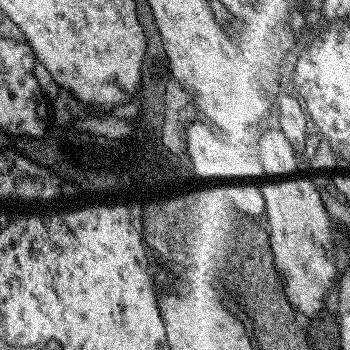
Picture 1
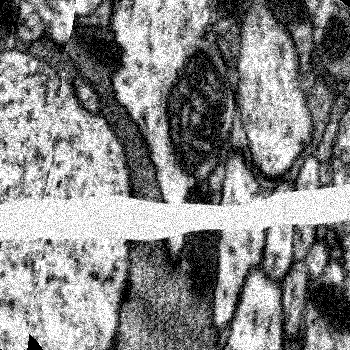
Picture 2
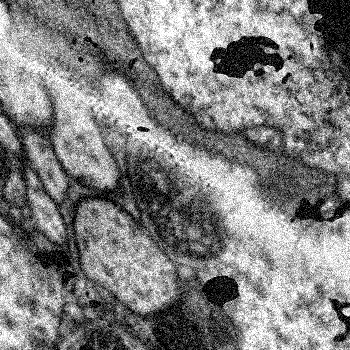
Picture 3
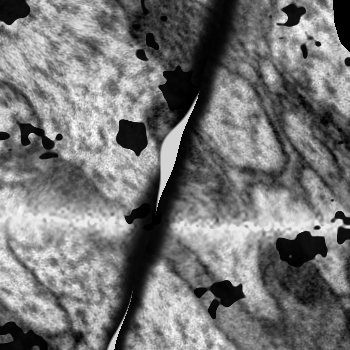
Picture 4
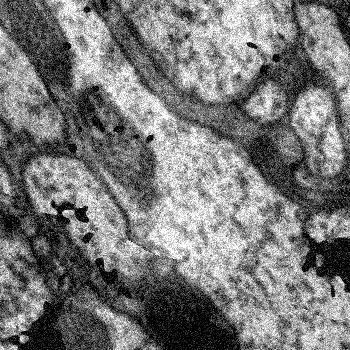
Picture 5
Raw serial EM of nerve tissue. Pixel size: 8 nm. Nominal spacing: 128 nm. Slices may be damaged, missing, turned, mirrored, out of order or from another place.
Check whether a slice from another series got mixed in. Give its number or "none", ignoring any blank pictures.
none

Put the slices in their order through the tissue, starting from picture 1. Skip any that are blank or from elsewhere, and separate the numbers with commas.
1, 2, 3, 4, 5

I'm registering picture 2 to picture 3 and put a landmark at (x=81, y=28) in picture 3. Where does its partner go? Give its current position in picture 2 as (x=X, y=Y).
(x=160, y=349)

